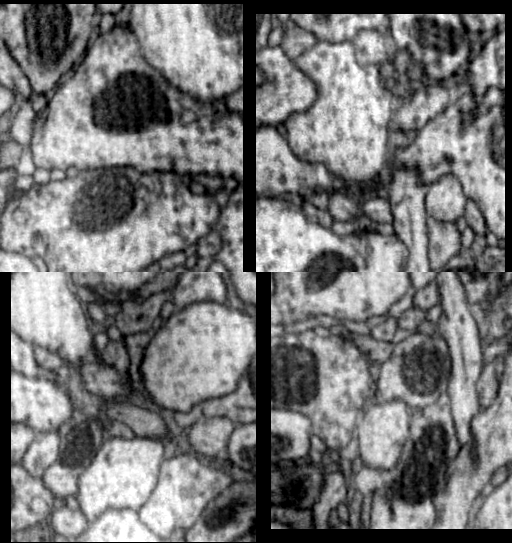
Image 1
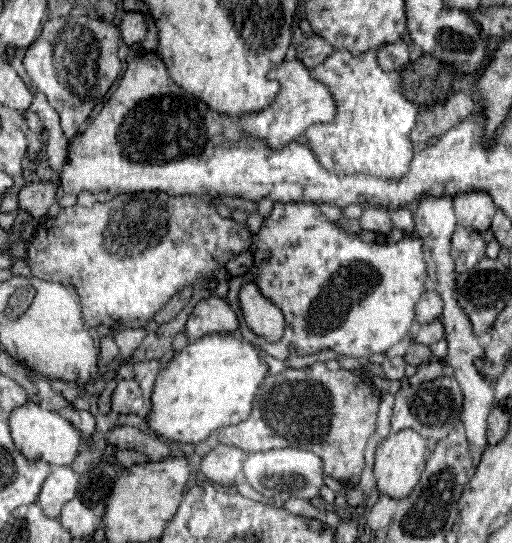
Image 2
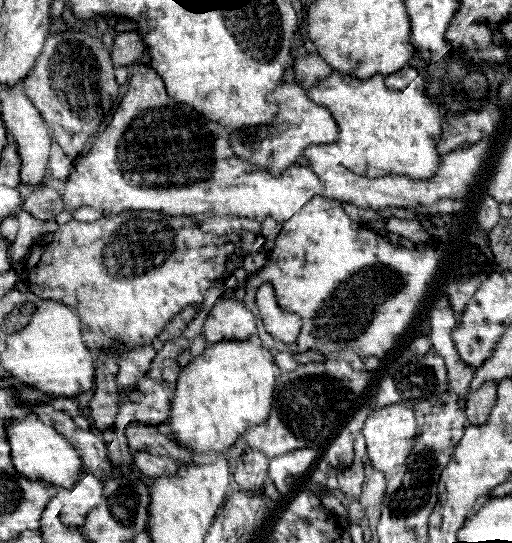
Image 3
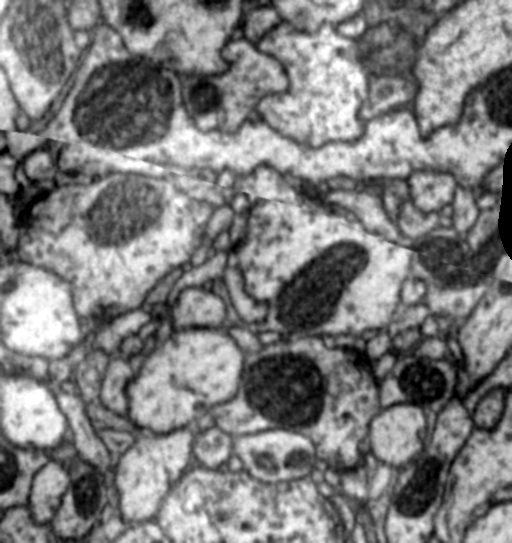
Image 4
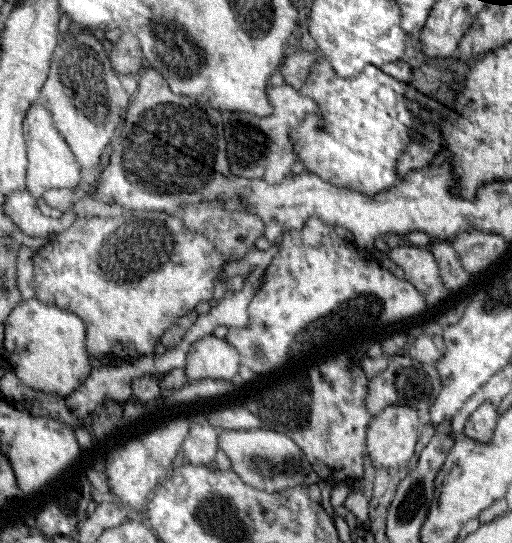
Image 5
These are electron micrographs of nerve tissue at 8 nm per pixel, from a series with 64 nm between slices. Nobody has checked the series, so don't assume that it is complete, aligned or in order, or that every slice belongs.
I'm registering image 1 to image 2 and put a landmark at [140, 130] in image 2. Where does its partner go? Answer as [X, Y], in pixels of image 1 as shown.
[108, 105]

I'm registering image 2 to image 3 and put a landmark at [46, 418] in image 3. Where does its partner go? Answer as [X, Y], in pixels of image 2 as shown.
[43, 401]

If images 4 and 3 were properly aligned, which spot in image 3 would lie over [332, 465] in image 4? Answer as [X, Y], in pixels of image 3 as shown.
[330, 468]

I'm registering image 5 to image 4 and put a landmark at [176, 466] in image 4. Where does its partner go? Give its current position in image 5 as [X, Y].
[164, 458]

